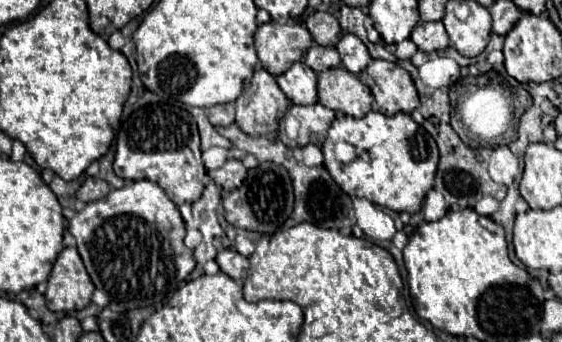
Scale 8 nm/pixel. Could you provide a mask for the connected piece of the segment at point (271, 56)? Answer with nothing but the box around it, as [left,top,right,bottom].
[255,19,313,75]

